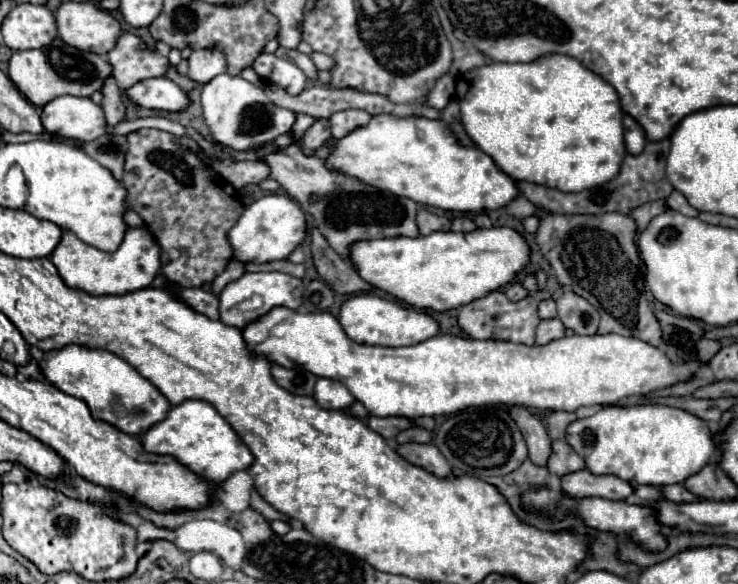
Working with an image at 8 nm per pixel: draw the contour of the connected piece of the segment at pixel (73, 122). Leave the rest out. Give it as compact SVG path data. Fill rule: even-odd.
M60 96L46 104L42 110L42 124L46 124L46 130L52 134L80 142L96 140L108 130L102 108L90 98L78 96Z

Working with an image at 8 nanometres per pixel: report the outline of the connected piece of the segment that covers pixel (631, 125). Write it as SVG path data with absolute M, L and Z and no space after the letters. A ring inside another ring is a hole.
M628 114L624 116L624 142L626 142L628 154L640 154L646 144L646 136L642 132L642 126Z

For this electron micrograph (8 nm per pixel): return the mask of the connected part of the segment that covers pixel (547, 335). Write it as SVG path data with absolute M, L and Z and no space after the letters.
M558 318L540 320L540 324L536 328L536 344L548 344L548 342L564 338L564 336L566 336L566 328Z

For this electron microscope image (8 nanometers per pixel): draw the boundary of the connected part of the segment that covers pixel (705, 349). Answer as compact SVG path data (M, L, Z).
M700 338L696 342L696 352L698 352L698 360L702 364L706 364L722 346L716 342L716 340L708 340L708 338Z

